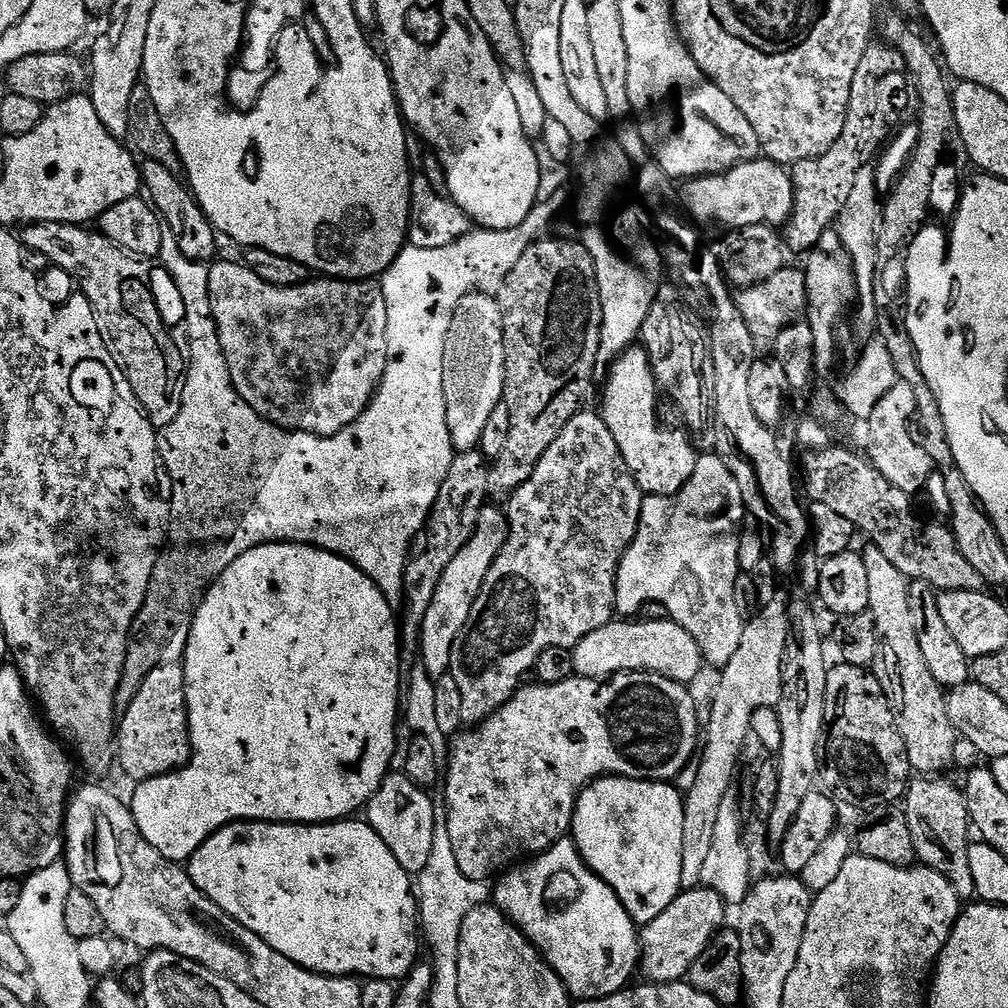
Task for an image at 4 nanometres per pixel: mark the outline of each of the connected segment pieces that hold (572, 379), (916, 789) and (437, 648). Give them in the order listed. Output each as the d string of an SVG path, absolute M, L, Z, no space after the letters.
M541 236L522 252L522 257L518 258L518 263L510 270L496 290L496 297L503 310L503 352L504 352L504 400L510 406L510 438L506 438L506 446L491 461L489 470L489 486L493 493L505 492L511 494L516 488L534 474L534 466L550 450L554 438L558 438L560 431L570 422L570 418L581 411L584 399L588 396L588 391L592 388L592 379L596 376L598 365L598 346L600 345L600 327L602 326L602 302L598 294L598 278L596 277L596 267L594 258L590 250L579 239L570 240L568 238L550 238L551 236Z
M924 774L913 779L906 789L906 807L910 834L914 834L914 850L916 860L921 865L929 866L943 873L956 887L962 898L977 895L974 874L970 862L970 813L968 799L964 797L964 789L959 783L951 784L940 774Z
M492 506L485 507L483 516L478 518L477 529L474 530L473 536L462 546L442 574L442 580L434 591L434 600L430 603L425 622L422 624L418 653L425 670L433 678L450 671L454 642L458 634L462 634L462 626L466 626L466 618L470 618L474 598L478 598L478 590L482 590L482 582L486 582L486 574L498 558L507 537L507 515L503 511L495 512Z

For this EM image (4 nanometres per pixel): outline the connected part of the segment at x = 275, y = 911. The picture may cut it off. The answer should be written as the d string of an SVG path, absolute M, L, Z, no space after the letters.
M249 818L225 824L212 833L206 843L190 857L190 875L195 884L203 885L209 896L218 903L235 910L255 928L269 944L279 952L284 952L291 960L303 964L305 968L325 974L359 974L368 978L381 976L387 980L399 981L418 963L416 956L422 948L422 936L418 931L418 900L414 895L414 880L409 869L400 864L387 842L372 828L371 824L360 818L341 818L331 822L277 822L272 818Z

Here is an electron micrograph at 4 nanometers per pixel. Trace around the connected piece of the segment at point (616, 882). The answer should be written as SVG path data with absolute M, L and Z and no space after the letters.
M608 774L603 778L593 779L584 785L580 790L580 797L576 799L576 814L572 818L572 827L570 829L571 839L575 840L576 848L583 856L594 872L597 872L601 878L618 894L618 898L626 906L629 914L637 925L643 926L650 923L670 902L674 902L676 895L682 891L682 885L686 877L682 874L682 814L684 813L684 796L672 784L663 784L660 780L627 780L624 774Z

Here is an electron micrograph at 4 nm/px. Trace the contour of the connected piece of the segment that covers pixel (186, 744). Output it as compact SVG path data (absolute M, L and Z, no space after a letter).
M166 660L154 666L154 670L150 670L150 674L146 674L146 678L142 682L142 686L138 686L138 694L134 694L134 698L123 709L122 715L118 720L118 764L125 768L128 772L133 772L136 778L147 778L157 776L161 772L173 771L188 763L192 758L192 739L190 738L190 730L188 729L188 703L186 702L186 674L184 673L183 663L176 660Z

